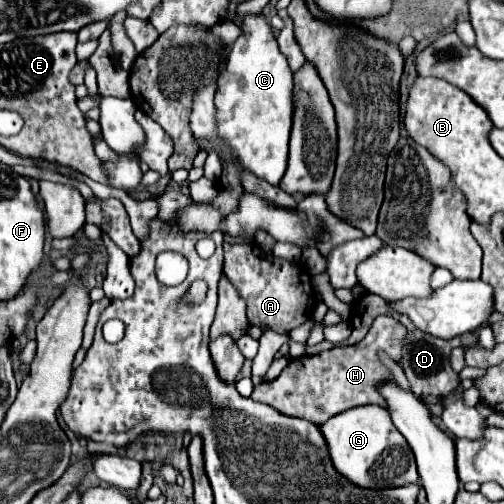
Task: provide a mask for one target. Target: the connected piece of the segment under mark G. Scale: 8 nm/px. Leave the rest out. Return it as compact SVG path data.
M378 404L356 406L332 416L320 430L326 436L334 468L348 480L354 480L354 484L360 484L362 488L388 488L418 482L414 454L406 438L392 424L386 408L380 408Z

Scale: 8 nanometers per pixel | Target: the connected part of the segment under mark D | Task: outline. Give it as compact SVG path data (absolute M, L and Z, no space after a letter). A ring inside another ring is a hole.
M396 314L398 322L404 324L410 332L408 332L408 342L406 346L402 348L402 360L400 360L400 366L404 368L404 374L410 382L410 388L412 392L418 396L418 398L428 398L428 396L434 396L434 398L444 398L446 394L450 394L454 388L458 388L460 384L460 376L452 370L450 366L450 352L452 348L456 346L468 346L468 344L478 344L478 334L476 332L466 332L464 336L460 338L454 338L454 340L440 340L440 338L432 338L430 334L424 334L420 330L414 328L414 324L410 322L410 318L406 318L404 314Z

